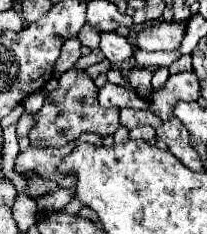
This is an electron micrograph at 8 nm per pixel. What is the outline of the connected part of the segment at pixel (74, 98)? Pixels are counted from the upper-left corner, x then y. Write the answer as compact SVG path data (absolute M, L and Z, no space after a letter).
M68 69L58 81L58 89L46 95L42 109L34 115L34 127L28 133L34 147L62 147L86 131L110 135L120 127L118 109L106 109L98 103L98 87L84 69Z

